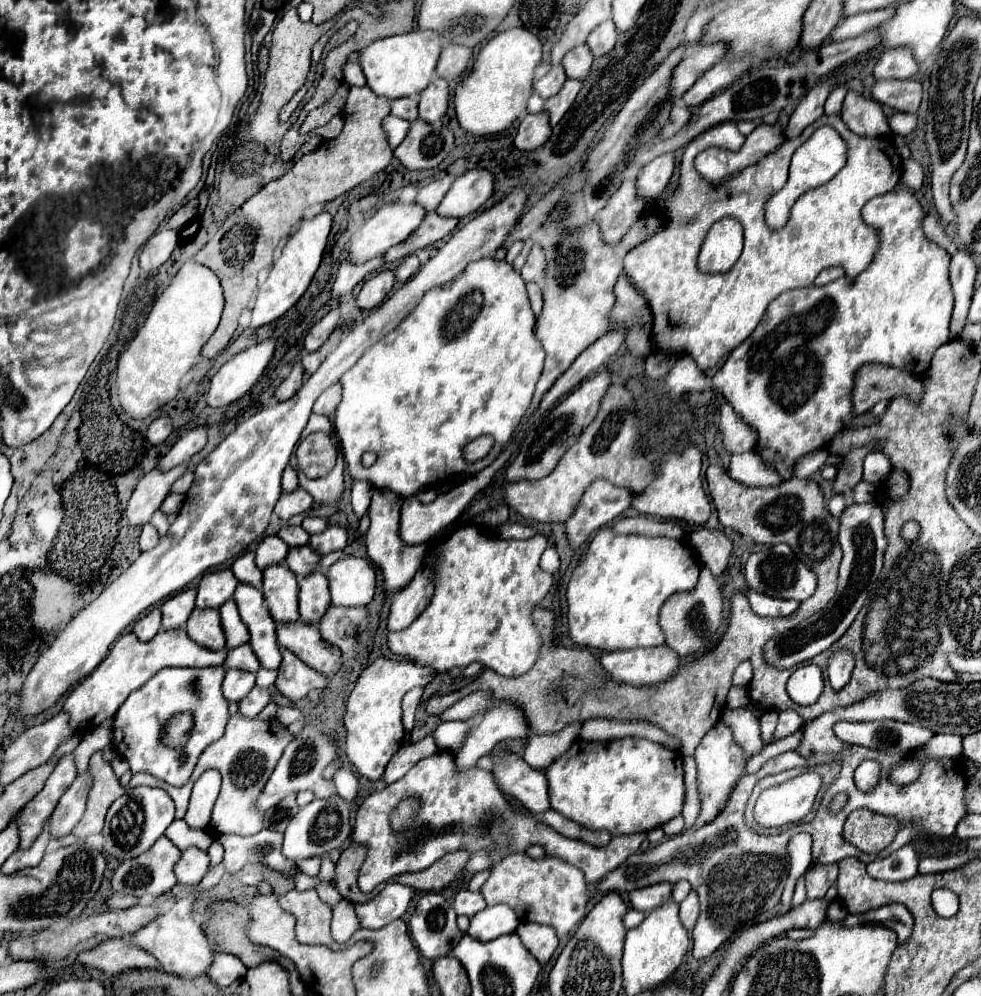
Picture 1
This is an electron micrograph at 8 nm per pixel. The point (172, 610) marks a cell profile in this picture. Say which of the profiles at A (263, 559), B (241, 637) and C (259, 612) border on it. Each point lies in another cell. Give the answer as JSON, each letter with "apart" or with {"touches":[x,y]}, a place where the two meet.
{"A":"apart","B":"apart","C":"apart"}

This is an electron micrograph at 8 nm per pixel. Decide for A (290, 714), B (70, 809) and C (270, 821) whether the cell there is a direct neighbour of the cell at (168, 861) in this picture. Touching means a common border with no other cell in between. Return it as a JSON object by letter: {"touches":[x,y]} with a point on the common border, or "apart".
{"A":"apart","B":"apart","C":"apart"}

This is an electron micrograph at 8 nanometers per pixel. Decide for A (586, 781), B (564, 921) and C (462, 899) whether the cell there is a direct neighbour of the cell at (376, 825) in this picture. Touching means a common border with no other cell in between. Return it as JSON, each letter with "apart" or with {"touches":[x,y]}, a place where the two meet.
{"A":{"touches":[629,834]},"B":{"touches":[571,865]},"C":"apart"}

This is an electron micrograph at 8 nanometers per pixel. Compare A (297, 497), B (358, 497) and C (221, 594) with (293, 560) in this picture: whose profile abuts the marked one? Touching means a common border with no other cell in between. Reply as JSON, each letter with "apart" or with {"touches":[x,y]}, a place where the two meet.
{"A":"apart","B":"apart","C":"apart"}

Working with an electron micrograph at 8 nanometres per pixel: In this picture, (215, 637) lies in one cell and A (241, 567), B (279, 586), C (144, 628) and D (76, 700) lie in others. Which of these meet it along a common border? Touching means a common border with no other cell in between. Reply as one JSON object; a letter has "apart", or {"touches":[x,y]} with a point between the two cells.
{"A":"apart","B":"apart","C":"apart","D":{"touches":[199,644]}}

